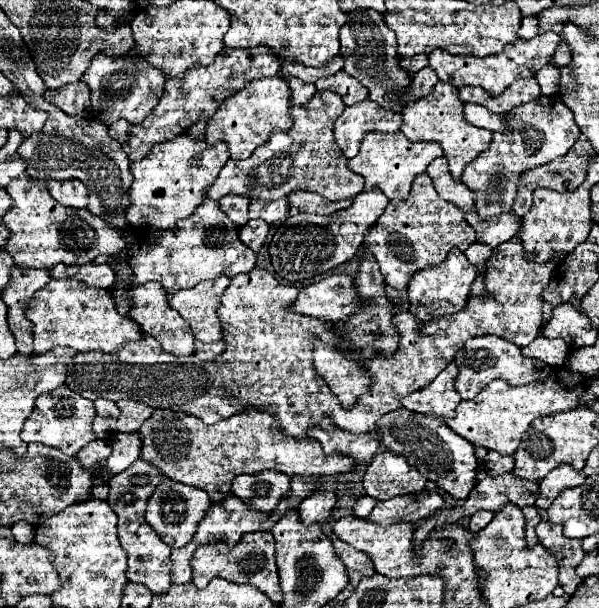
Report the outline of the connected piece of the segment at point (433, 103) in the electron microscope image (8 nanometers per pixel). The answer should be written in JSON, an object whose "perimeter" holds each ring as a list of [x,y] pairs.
{"perimeter":[[[438,82],[428,96],[418,98],[416,102],[410,102],[408,106],[404,106],[402,120],[404,122],[402,122],[400,130],[410,142],[428,140],[428,142],[438,142],[442,146],[454,180],[460,180],[466,164],[472,162],[482,150],[486,150],[492,140],[490,132],[486,132],[484,128],[476,128],[464,120],[462,102],[458,100],[458,92],[454,86],[450,86],[446,82]]]}

